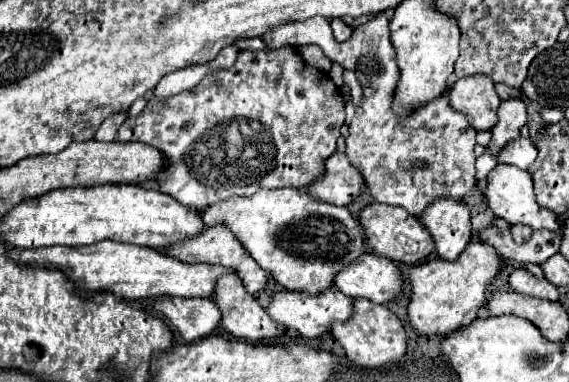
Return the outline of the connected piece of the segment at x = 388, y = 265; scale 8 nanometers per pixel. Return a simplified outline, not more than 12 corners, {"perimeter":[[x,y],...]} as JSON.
{"perimeter":[[367,252],[339,272],[349,298],[387,304],[403,294],[393,260]]}

